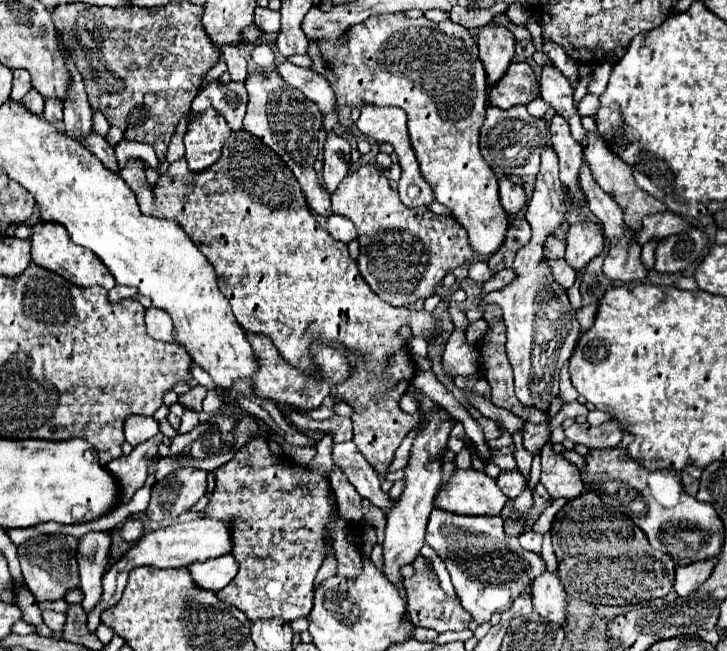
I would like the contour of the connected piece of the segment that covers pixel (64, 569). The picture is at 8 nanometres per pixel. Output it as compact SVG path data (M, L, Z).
M47 534L29 538L17 546L17 556L21 562L25 584L37 602L55 602L63 600L71 588L79 586L79 566L77 566L77 544L79 540L63 534Z

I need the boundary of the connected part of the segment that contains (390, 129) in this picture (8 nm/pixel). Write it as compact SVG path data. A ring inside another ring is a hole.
M365 104L361 106L361 116L359 120L355 122L355 126L367 136L367 138L373 138L375 142L389 142L393 148L395 148L395 154L399 156L399 164L401 164L401 180L399 180L399 198L405 206L429 206L435 202L433 198L433 192L427 184L427 180L423 180L423 174L419 172L419 162L415 158L415 152L409 144L409 134L407 134L407 124L405 124L405 112L401 108L393 108L393 106L375 106L375 104ZM411 186L417 186L419 188L419 194L409 194L409 188Z

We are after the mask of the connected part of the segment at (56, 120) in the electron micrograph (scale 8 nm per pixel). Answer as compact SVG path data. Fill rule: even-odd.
M45 100L45 110L43 110L43 118L47 122L51 122L53 126L63 122L63 102L61 100Z

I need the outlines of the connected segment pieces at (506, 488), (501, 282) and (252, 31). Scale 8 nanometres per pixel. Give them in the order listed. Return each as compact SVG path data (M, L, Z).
M501 470L497 478L497 486L503 490L503 494L507 494L509 498L515 498L527 486L527 482L519 470Z
M505 268L501 272L497 272L489 282L485 282L483 292L493 292L493 290L501 290L503 286L511 284L511 280L515 278L515 270L513 268Z
M251 24L243 30L243 44L259 44L261 38L263 38L263 30L255 24Z

